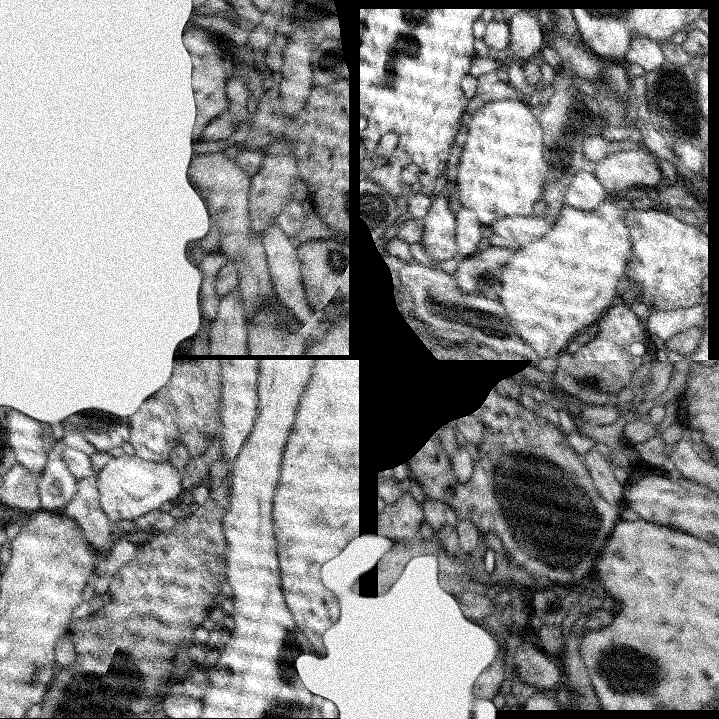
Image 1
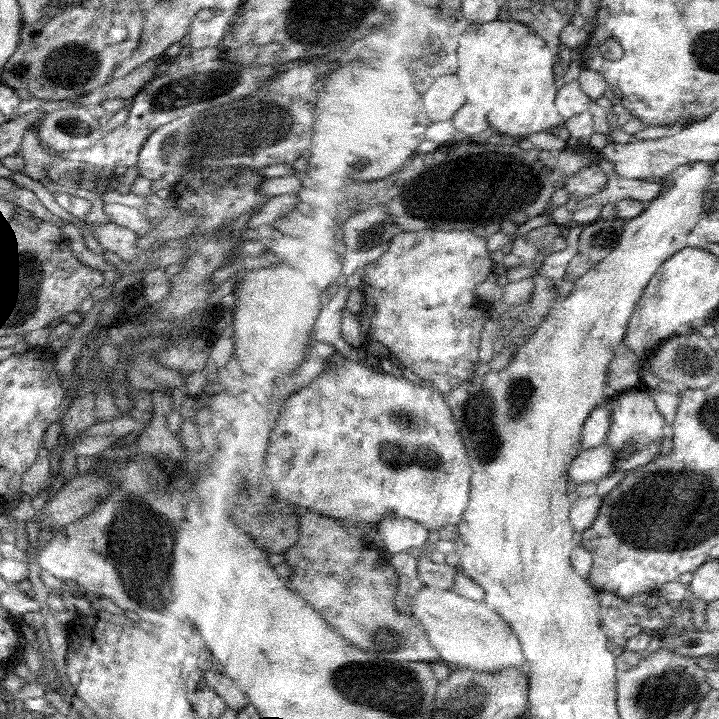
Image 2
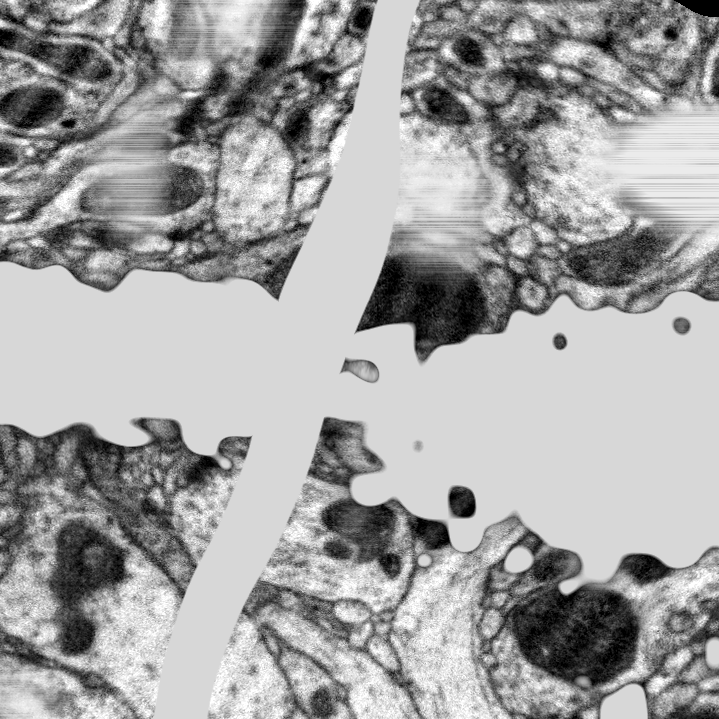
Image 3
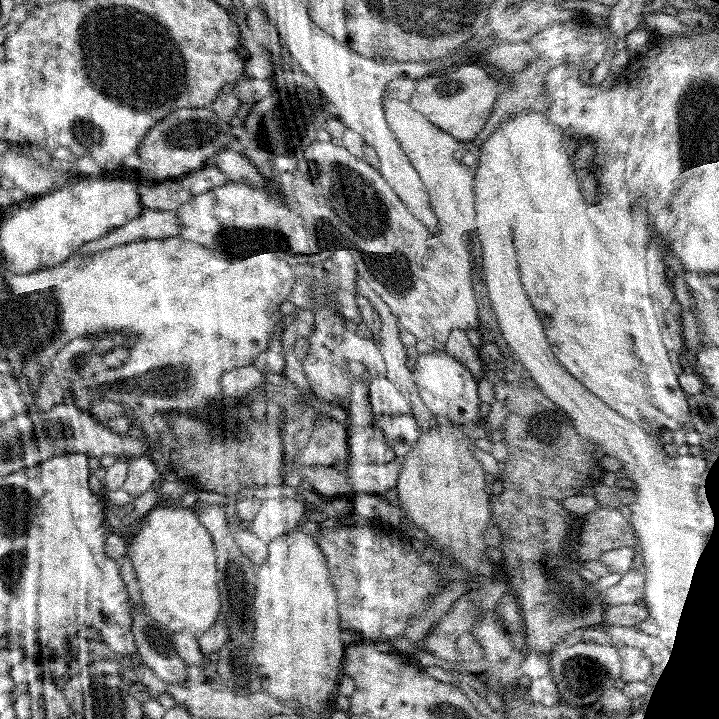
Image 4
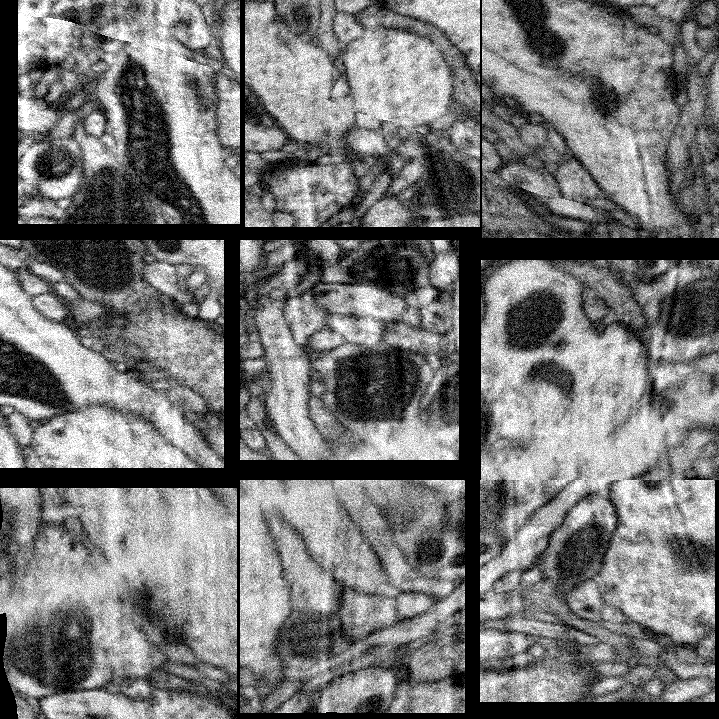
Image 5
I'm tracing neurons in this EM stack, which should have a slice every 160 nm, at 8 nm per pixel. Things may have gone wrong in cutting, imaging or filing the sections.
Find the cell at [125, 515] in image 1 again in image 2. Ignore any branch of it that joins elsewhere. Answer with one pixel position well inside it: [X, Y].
[324, 267]

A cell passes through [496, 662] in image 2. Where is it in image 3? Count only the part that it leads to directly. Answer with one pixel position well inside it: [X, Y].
[374, 700]

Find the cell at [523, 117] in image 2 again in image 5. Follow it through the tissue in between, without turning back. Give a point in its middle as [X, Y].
[396, 83]

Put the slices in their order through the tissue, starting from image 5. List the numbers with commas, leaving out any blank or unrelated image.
5, 1, 4, 3, 2

